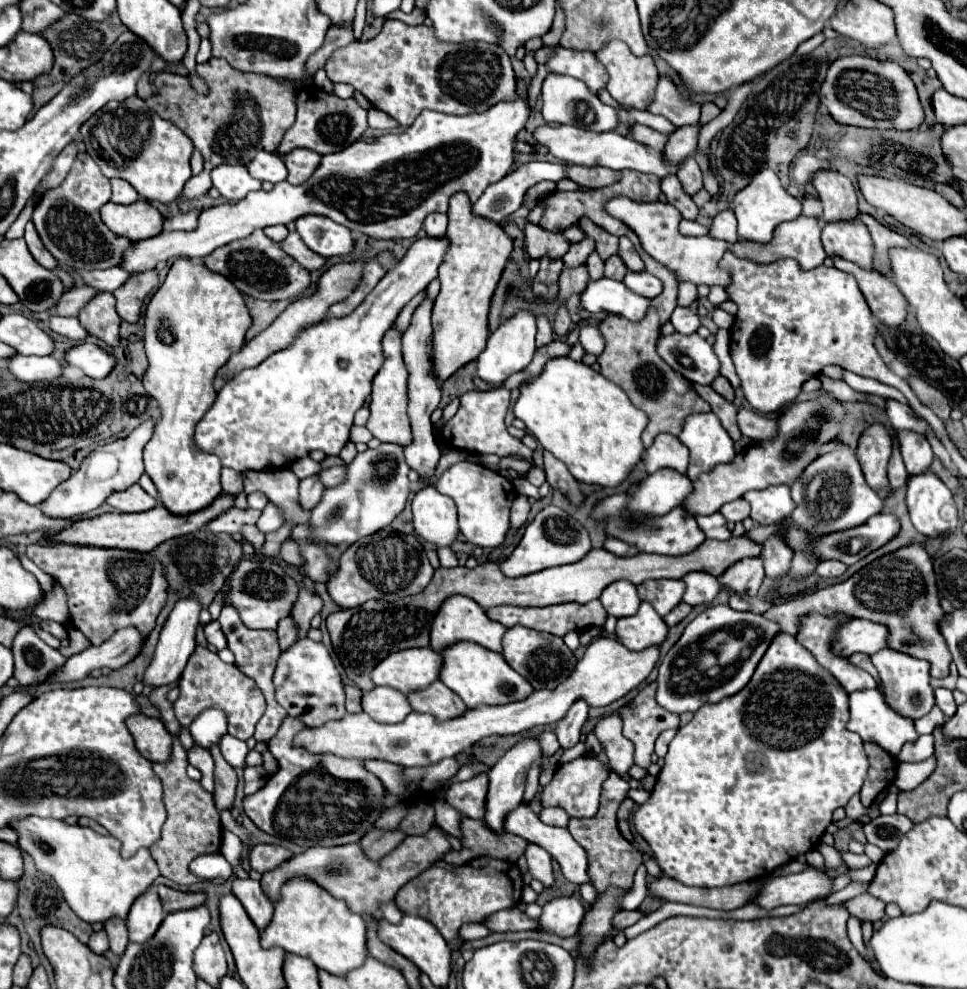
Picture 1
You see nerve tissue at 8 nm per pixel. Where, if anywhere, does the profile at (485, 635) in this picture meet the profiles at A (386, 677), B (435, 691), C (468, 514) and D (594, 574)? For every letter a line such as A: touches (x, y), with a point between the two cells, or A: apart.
A: touches (434, 649)
B: apart
C: apart
D: touches (442, 604)

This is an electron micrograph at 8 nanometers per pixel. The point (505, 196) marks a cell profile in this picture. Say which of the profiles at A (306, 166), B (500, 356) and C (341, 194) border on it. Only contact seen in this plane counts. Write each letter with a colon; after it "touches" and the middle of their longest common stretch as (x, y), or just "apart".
A: apart
B: apart
C: touches (491, 184)

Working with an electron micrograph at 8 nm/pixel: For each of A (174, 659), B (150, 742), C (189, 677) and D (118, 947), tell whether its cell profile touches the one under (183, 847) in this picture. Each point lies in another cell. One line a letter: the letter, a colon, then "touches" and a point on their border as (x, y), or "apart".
A: touches (167, 684)
B: touches (171, 742)
C: touches (175, 716)
D: apart

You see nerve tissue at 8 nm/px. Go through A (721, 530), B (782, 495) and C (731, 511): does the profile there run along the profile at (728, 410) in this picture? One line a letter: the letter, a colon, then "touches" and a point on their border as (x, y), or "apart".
A: apart
B: apart
C: apart

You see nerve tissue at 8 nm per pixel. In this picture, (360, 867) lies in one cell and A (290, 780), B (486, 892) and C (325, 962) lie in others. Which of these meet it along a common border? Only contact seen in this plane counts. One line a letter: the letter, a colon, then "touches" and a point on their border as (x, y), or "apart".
A: touches (332, 845)
B: touches (409, 880)
C: touches (326, 892)

